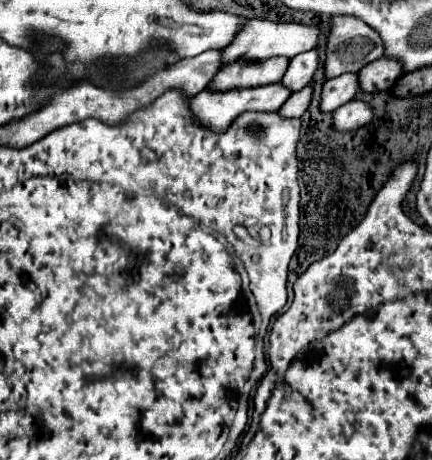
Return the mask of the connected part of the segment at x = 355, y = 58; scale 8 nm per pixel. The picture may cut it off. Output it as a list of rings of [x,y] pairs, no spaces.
[[[331,17],[331,31],[325,49],[325,77],[333,79],[343,73],[357,73],[361,67],[383,57],[383,41],[377,31],[355,17]]]

